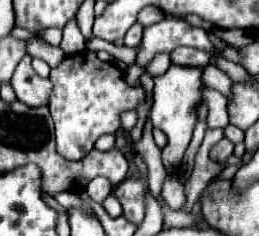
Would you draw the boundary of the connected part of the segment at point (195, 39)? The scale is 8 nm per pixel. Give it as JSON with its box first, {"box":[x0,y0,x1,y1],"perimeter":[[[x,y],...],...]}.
{"box":[135,16,213,68],"perimeter":[[[165,16],[161,22],[145,28],[141,50],[137,54],[135,64],[145,68],[157,52],[173,52],[179,46],[203,48],[213,54],[213,46],[203,28],[195,28],[195,26],[189,26],[185,20]]]}

